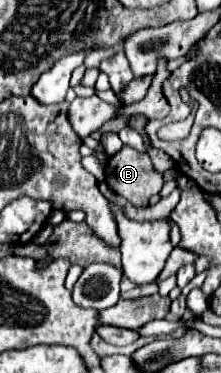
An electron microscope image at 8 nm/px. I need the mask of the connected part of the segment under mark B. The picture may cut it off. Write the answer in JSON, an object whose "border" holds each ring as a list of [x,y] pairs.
{"border":[[[122,146],[120,152],[110,156],[104,172],[110,190],[126,198],[134,208],[146,208],[150,196],[164,186],[162,174],[154,170],[148,154],[132,146]]]}

